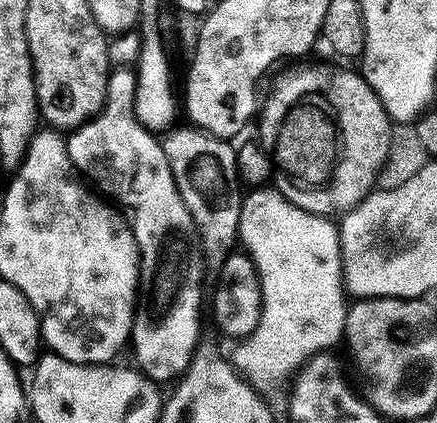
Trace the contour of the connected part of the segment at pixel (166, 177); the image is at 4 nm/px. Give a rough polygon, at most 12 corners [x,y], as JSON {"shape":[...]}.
{"shape":[[136,71],[72,129],[73,167],[141,255],[136,367],[176,381],[199,348],[207,261]]}

